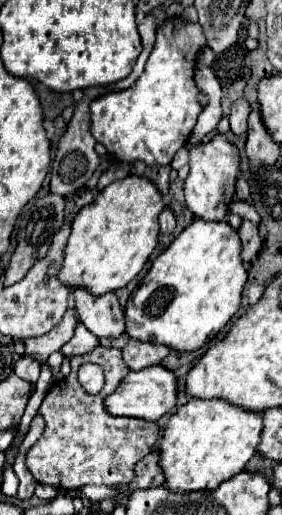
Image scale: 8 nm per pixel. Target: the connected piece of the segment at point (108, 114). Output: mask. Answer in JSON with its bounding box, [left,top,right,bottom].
[90,18,206,166]

